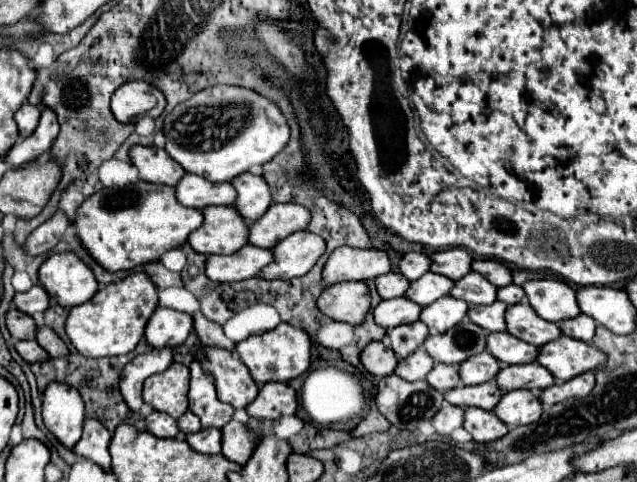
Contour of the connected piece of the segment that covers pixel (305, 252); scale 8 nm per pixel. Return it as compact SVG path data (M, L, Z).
M307 230L289 234L277 248L273 248L273 262L261 270L265 280L289 280L307 274L317 258L325 252L325 240Z

